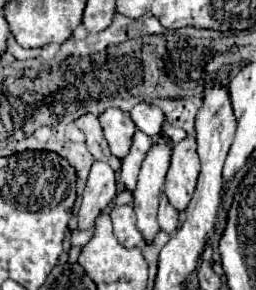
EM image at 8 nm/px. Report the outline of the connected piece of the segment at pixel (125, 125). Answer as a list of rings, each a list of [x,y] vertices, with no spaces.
[[[107,108],[101,116],[99,116],[103,134],[107,138],[109,150],[111,154],[125,158],[131,146],[131,138],[135,134],[135,124],[131,122],[129,114],[123,112],[121,108]]]

